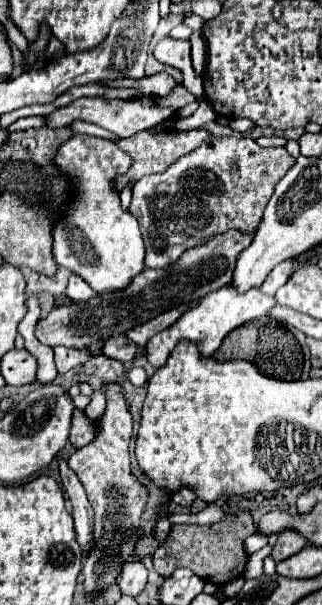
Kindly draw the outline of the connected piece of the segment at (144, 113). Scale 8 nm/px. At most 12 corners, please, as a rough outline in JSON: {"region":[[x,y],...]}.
{"region":[[183,84],[169,96],[77,98],[47,126],[99,124],[119,138],[161,124],[196,97]]}

